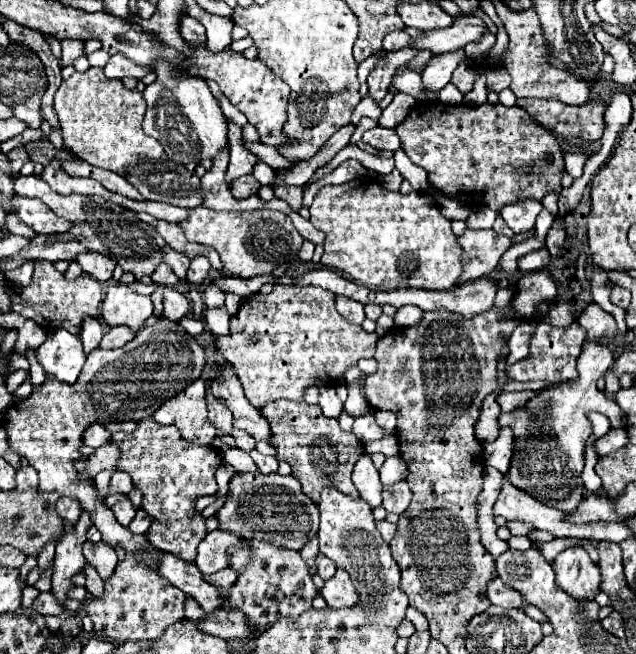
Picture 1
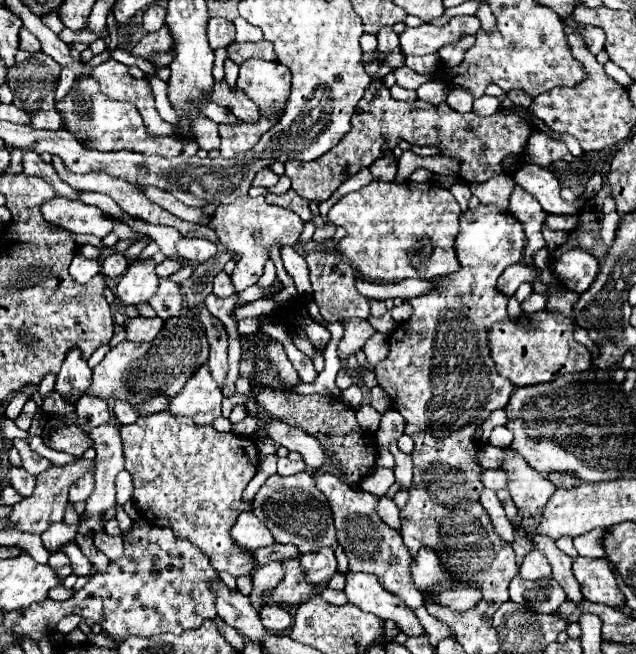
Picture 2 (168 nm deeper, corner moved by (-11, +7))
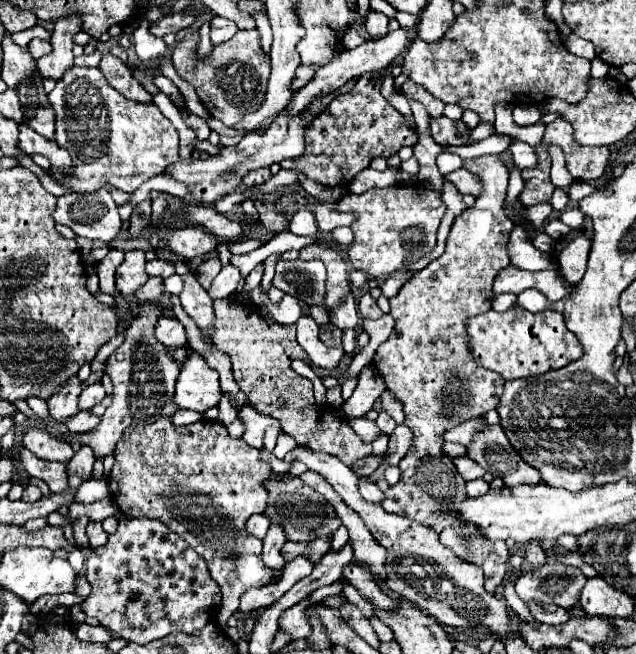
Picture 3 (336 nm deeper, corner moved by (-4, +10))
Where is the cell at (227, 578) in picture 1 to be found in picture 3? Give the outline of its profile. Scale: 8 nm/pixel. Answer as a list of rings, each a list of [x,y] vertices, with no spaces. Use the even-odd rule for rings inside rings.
[[[317,538],[313,542],[287,542],[285,544],[285,552],[287,552],[287,560],[293,560],[297,556],[307,556],[313,558],[313,562],[319,562],[323,554],[327,554],[331,550],[331,538]]]

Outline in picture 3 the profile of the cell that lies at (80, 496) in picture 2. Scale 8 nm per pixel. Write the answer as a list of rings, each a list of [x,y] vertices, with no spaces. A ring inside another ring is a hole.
[[[81,446],[81,450],[75,452],[69,462],[69,472],[77,476],[89,476],[93,472],[93,462],[95,462],[95,454],[91,446]]]

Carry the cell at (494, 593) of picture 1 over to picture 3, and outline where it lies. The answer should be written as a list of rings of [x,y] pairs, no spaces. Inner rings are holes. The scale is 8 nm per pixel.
[[[555,562],[543,564],[533,572],[519,576],[515,582],[515,590],[523,602],[537,600],[571,610],[579,604],[579,594],[585,582],[587,578],[579,568]]]

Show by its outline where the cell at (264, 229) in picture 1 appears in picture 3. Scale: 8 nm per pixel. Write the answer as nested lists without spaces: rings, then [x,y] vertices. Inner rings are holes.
[[[231,264],[223,266],[223,270],[217,274],[217,278],[213,280],[213,284],[209,288],[209,296],[213,300],[231,296],[235,292],[235,286],[239,284],[239,278],[241,278],[241,274],[239,274],[239,270],[235,266],[231,266]]]

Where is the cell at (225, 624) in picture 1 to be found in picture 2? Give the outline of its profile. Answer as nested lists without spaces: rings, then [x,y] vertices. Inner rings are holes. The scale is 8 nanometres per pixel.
[[[264,605],[264,609],[260,609],[260,619],[268,631],[276,631],[276,633],[288,629],[292,623],[288,609],[278,605]]]

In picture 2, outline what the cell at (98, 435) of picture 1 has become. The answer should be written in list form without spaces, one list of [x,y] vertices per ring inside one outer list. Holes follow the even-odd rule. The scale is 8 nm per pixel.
[[[84,395],[80,397],[80,401],[76,401],[76,425],[84,433],[90,433],[94,427],[108,421],[110,421],[110,413],[106,401],[90,395]]]

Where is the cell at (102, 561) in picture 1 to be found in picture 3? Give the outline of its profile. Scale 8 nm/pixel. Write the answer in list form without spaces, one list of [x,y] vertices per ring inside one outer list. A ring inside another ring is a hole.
[[[91,522],[87,526],[87,538],[89,538],[89,548],[93,548],[93,550],[107,542],[107,534],[101,528],[101,522]]]

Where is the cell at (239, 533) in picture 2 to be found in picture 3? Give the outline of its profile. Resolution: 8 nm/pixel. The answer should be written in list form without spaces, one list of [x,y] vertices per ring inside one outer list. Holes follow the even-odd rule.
[[[257,514],[257,516],[251,516],[249,520],[247,520],[247,532],[249,534],[253,534],[253,536],[257,536],[257,538],[265,538],[265,534],[267,534],[267,530],[269,530],[269,518],[265,516],[265,514]]]

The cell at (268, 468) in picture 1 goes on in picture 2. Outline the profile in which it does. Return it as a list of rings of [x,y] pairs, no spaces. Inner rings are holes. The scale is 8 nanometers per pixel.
[[[278,457],[278,473],[280,475],[294,475],[304,469],[306,469],[304,463],[292,463],[288,457]]]

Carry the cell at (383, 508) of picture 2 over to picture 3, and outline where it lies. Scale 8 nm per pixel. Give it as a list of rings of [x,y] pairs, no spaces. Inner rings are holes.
[[[361,478],[359,480],[359,492],[363,494],[363,498],[367,500],[367,502],[375,502],[375,504],[379,504],[381,500],[383,500],[383,492],[377,488],[377,484],[375,482],[371,482],[369,478]]]

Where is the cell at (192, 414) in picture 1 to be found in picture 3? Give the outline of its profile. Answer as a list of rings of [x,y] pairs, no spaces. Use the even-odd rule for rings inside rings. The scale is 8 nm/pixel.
[[[191,352],[177,378],[175,402],[181,408],[203,414],[209,408],[217,406],[219,400],[221,400],[221,388],[217,370],[209,368],[201,354]]]

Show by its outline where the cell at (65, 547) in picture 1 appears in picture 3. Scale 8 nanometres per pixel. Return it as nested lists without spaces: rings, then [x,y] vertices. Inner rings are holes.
[[[145,302],[141,304],[139,314],[129,322],[125,330],[123,344],[107,358],[107,374],[113,382],[113,402],[105,410],[101,424],[87,434],[73,434],[75,442],[83,442],[93,448],[97,458],[105,458],[105,454],[111,454],[123,434],[123,430],[131,424],[141,422],[141,426],[149,422],[157,422],[157,418],[171,418],[179,406],[173,402],[173,390],[179,376],[181,366],[165,354],[165,346],[153,338],[153,326],[157,324],[157,318],[163,318],[163,306],[157,302]]]

